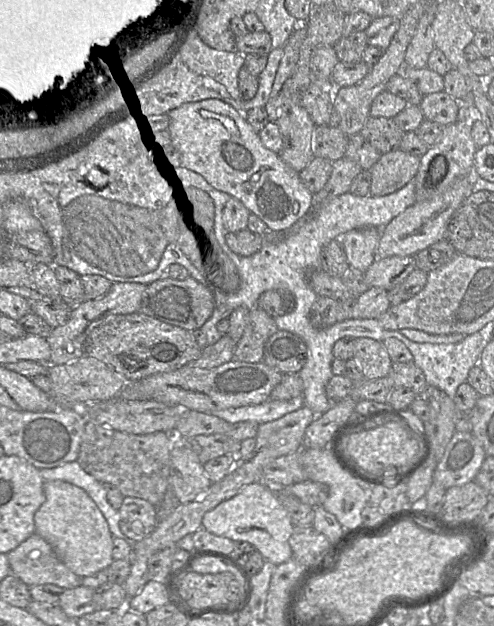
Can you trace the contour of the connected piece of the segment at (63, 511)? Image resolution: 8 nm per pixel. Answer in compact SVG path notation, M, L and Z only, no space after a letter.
M63 480L45 481L43 490L45 501L34 514L35 533L49 543L57 557L80 578L107 569L114 561L113 535L87 492Z

